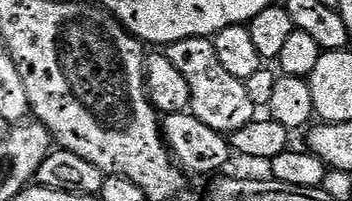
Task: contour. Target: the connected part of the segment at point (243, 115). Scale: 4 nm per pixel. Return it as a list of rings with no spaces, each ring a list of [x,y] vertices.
[[[193,37],[180,39],[176,43],[165,46],[164,56],[184,75],[190,92],[189,112],[194,115],[205,127],[212,131],[229,135],[237,129],[255,120],[254,101],[250,98],[247,86],[232,75],[228,75],[216,59],[214,42],[209,37]]]

